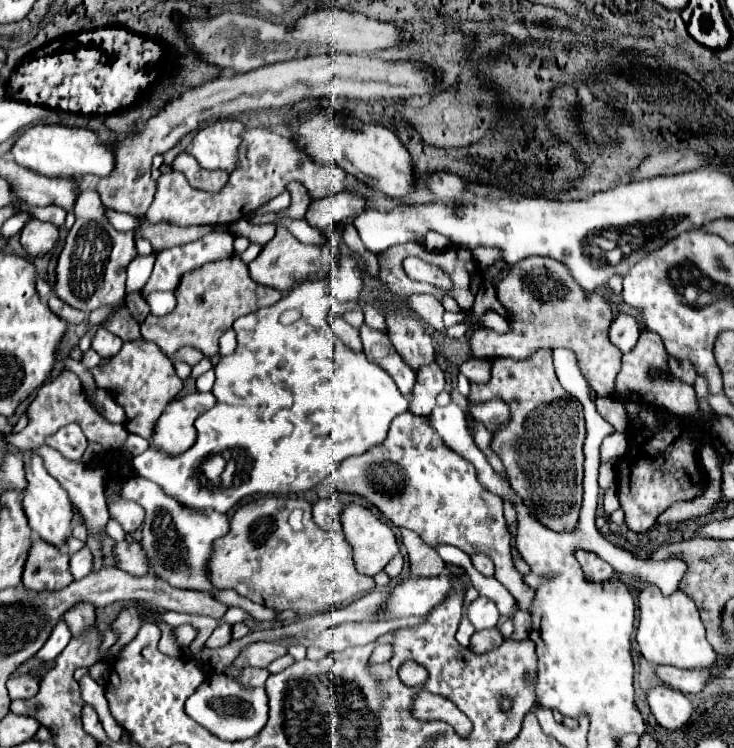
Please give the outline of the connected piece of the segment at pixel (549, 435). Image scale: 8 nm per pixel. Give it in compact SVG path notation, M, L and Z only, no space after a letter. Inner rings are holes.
M539 350L535 352L535 356L529 356L529 360L495 360L492 363L491 368L491 380L487 384L471 384L471 386L479 386L479 402L487 402L487 400L493 400L493 398L501 398L509 404L509 422L507 424L501 424L499 430L495 430L493 438L491 438L491 450L495 456L501 458L503 462L503 468L509 476L509 482L511 486L515 488L515 492L525 500L525 504L529 504L533 508L533 512L537 514L537 518L551 530L555 532L573 532L575 526L577 526L577 520L579 520L579 510L581 510L581 496L583 496L583 440L585 440L585 420L583 420L583 406L581 402L571 396L567 390L563 390L563 396L561 396L561 384L555 376L555 370L553 370L553 358L551 358L551 350Z

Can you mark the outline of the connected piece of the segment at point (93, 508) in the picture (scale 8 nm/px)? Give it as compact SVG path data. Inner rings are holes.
M39 446L33 448L31 452L35 452L37 456L43 458L43 464L47 468L47 472L59 480L59 484L69 492L69 498L75 500L75 506L79 510L79 514L85 520L87 526L87 546L93 552L93 572L99 572L105 568L103 564L103 544L101 544L101 536L105 530L105 524L109 520L109 512L107 512L107 504L105 504L105 490L103 490L103 482L105 482L105 470L95 468L95 466L85 466L85 464L77 464L77 462L69 462L67 458L63 458L57 450L49 448L49 446Z

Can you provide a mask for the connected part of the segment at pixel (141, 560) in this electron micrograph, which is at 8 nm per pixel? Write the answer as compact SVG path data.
M139 542L115 544L115 566L131 576L145 576L149 572L143 548Z

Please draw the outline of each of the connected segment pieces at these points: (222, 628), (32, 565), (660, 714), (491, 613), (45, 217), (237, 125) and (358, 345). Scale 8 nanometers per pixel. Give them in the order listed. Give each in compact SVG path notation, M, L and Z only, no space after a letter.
M219 624L215 628L215 636L209 636L205 646L207 648L221 648L221 646L229 644L229 640L231 640L231 626L229 624Z
M33 538L21 584L27 590L61 590L73 580L69 574L69 556L45 540Z
M659 684L657 688L649 690L647 702L651 706L655 720L667 730L679 730L691 720L693 714L691 700L683 692L673 690L665 684Z
M477 598L477 600L473 600L465 608L465 614L467 614L469 622L473 624L475 632L494 628L500 618L496 604L493 600L489 600L489 598Z
M55 205L46 207L34 207L32 213L35 217L45 222L52 222L57 227L62 227L66 218L66 211L63 208Z
M223 120L201 128L189 152L205 170L223 170L231 174L239 164L239 144L245 126L237 120Z
M333 318L331 320L331 330L351 350L361 351L363 349L361 338L359 338L359 330L349 326L343 318Z

